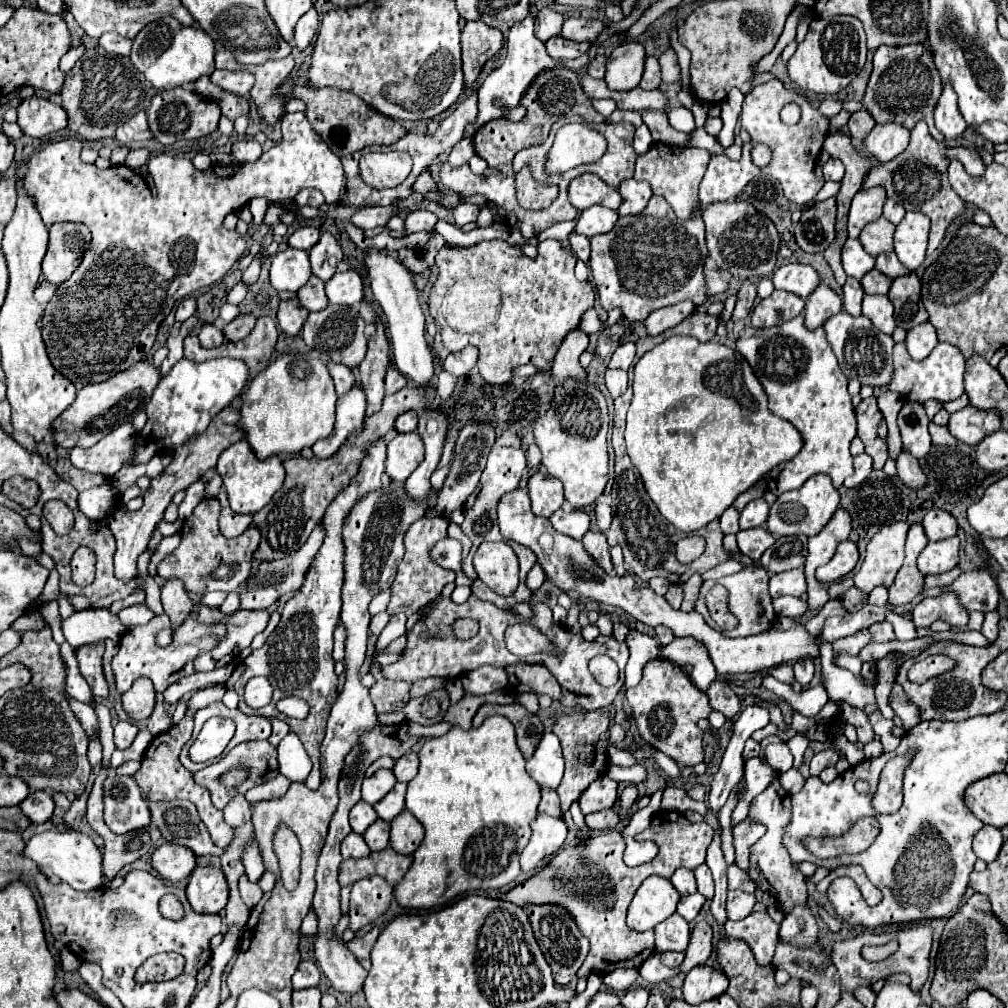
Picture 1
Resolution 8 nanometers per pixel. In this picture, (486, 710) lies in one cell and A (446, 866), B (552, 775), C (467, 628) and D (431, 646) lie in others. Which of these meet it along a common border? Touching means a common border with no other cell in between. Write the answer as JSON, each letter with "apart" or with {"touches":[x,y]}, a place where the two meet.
{"A":{"touches":[514,731]},"B":{"touches":[537,746]},"C":"apart","D":"apart"}

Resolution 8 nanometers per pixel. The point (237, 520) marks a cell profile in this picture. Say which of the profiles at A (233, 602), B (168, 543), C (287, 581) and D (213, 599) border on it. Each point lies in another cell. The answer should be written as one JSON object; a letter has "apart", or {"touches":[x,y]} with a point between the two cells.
{"A":"apart","B":"apart","C":"apart","D":"apart"}

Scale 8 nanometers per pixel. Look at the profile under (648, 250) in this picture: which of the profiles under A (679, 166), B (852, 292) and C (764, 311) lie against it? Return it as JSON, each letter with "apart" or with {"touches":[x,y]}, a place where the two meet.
{"A":{"touches":[673,209]},"B":"apart","C":"apart"}

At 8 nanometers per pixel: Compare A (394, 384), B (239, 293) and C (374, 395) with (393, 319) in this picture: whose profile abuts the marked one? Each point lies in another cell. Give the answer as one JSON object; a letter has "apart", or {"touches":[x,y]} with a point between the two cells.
{"A":{"touches":[402,373]},"B":"apart","C":{"touches":[390,350]}}

